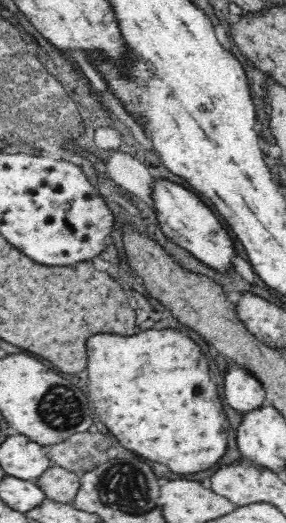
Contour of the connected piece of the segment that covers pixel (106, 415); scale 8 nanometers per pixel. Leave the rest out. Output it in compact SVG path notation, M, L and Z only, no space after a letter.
M176 327L150 328L132 337L122 335L92 335L88 347L88 389L92 405L102 423L118 437L118 441L156 463L164 463L174 473L198 473L210 469L228 447L228 419L222 411L218 387L208 377L208 361L201 348Z

